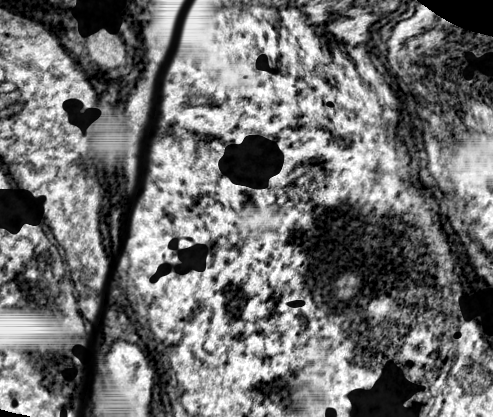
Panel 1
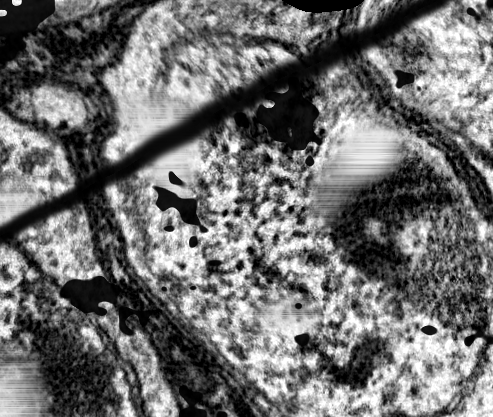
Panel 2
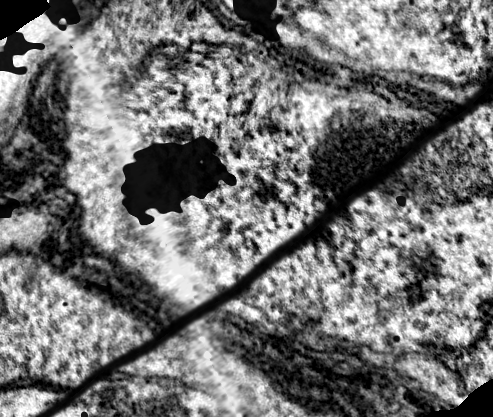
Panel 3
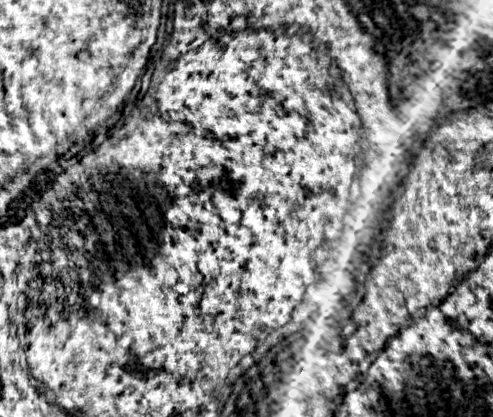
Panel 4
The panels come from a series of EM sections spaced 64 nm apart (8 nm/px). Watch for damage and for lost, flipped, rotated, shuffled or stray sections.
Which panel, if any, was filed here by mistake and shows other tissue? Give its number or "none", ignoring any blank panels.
none

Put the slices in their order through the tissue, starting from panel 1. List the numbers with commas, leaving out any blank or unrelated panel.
1, 2, 3, 4

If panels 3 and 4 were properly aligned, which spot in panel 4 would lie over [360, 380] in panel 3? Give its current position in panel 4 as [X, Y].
[249, 410]

